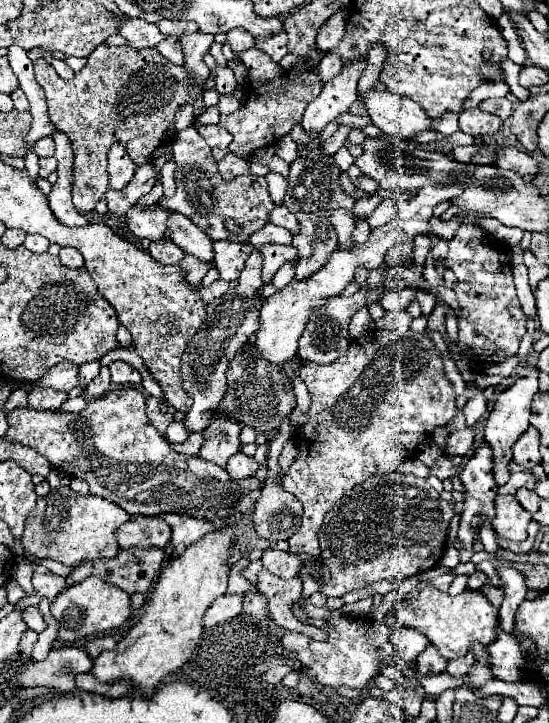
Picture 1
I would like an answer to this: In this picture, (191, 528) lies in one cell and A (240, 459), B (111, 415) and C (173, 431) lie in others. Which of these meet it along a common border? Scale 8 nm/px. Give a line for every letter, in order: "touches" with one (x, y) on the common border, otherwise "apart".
A: apart
B: touches (189, 515)
C: apart

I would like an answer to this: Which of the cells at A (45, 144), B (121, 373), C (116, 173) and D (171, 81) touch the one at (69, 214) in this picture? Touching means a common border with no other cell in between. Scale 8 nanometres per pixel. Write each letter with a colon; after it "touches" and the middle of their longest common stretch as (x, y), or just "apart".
A: touches (54, 145)
B: apart
C: apart
D: touches (72, 171)

